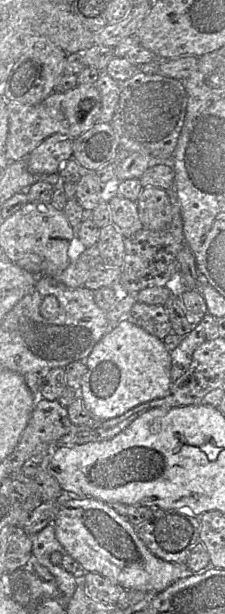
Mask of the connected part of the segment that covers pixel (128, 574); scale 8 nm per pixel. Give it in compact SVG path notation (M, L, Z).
M63 494L57 516L53 521L55 535L68 554L74 558L85 572L95 572L107 577L126 590L142 590L160 593L190 572L186 563L173 563L156 557L139 538L136 528L114 508L95 498L74 497Z

